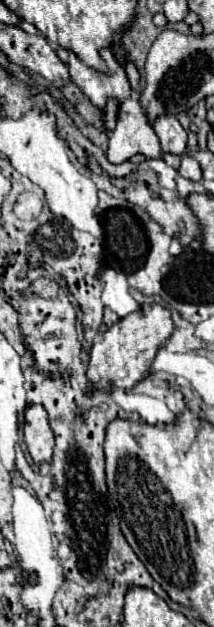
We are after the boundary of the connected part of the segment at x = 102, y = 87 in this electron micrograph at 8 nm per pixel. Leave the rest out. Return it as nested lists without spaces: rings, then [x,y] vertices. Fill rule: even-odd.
[[[102,49],[100,57],[106,61],[110,73],[100,73],[92,67],[84,65],[70,51],[68,61],[66,61],[68,71],[70,71],[70,79],[84,91],[84,95],[90,97],[90,101],[96,107],[104,107],[108,97],[116,97],[122,103],[126,97],[130,97],[130,83],[126,79],[126,73],[120,67],[120,63],[116,63],[110,49]]]

